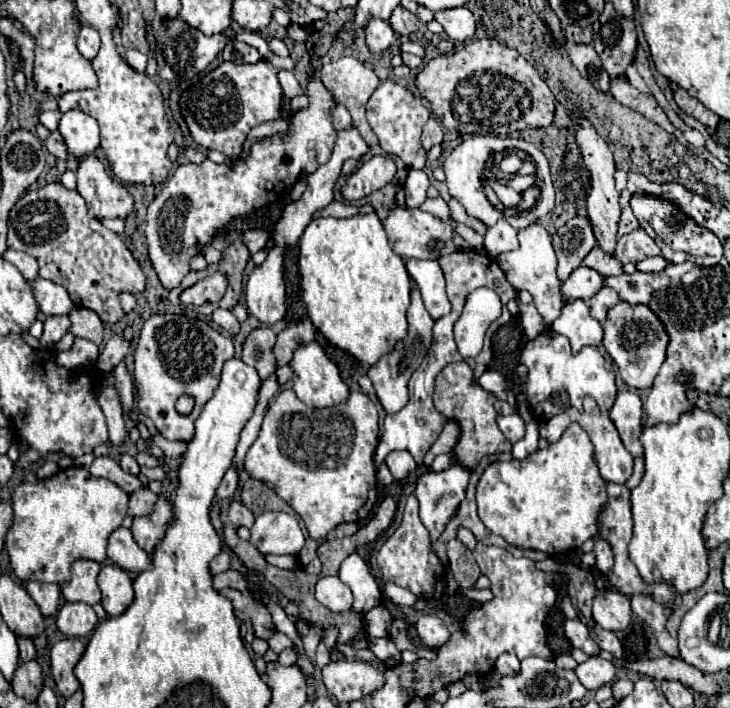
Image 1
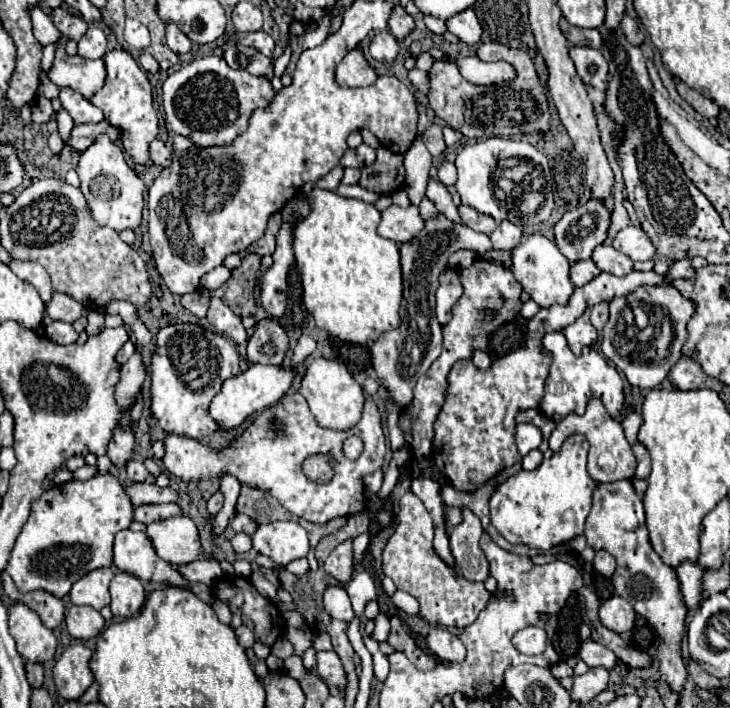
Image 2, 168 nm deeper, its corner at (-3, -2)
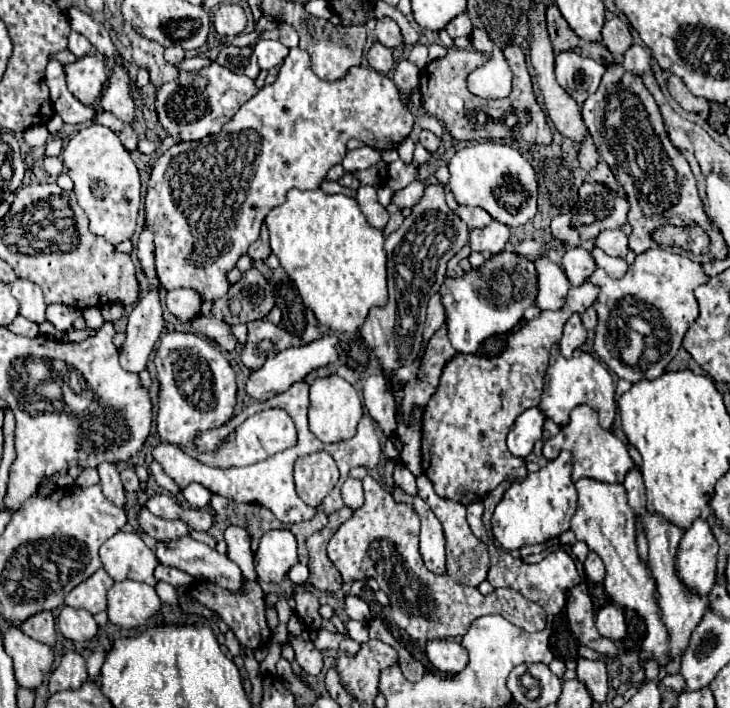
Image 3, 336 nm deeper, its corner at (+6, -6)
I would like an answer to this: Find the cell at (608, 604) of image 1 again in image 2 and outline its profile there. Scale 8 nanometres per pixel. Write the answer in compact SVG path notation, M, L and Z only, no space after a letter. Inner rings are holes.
M611 597L601 605L599 617L607 629L611 629L615 633L625 633L635 623L635 609L631 607L631 603L627 599Z

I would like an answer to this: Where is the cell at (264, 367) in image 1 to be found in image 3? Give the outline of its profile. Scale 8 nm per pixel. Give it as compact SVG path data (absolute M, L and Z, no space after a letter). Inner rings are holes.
M268 319L250 321L248 323L248 341L242 349L242 363L248 369L260 369L268 357L274 357L276 353L298 347L300 341L280 329L278 325L270 323Z

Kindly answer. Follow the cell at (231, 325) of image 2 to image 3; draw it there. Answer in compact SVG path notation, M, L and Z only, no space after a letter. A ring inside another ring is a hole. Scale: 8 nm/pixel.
M200 315L200 317L192 319L192 327L194 327L194 331L198 331L198 333L206 335L208 339L216 341L226 351L236 349L236 337L234 337L234 333L232 333L232 329L226 321L216 319L216 317Z

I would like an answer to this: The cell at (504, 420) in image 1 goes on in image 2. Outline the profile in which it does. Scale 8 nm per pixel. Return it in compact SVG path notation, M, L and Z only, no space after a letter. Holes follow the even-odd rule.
M519 423L519 425L517 425L517 435L515 435L515 439L517 439L517 449L519 449L519 453L521 453L521 455L527 455L529 451L533 451L533 449L537 449L537 447L541 445L543 433L541 433L539 427L535 427L535 425L531 425L531 423Z

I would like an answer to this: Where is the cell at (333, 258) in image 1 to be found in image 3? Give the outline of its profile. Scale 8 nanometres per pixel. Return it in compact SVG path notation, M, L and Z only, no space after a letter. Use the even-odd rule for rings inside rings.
M290 189L286 201L268 213L266 225L272 253L296 283L302 303L314 311L324 329L356 333L372 307L386 305L384 235L366 223L356 199L328 195L322 189Z

